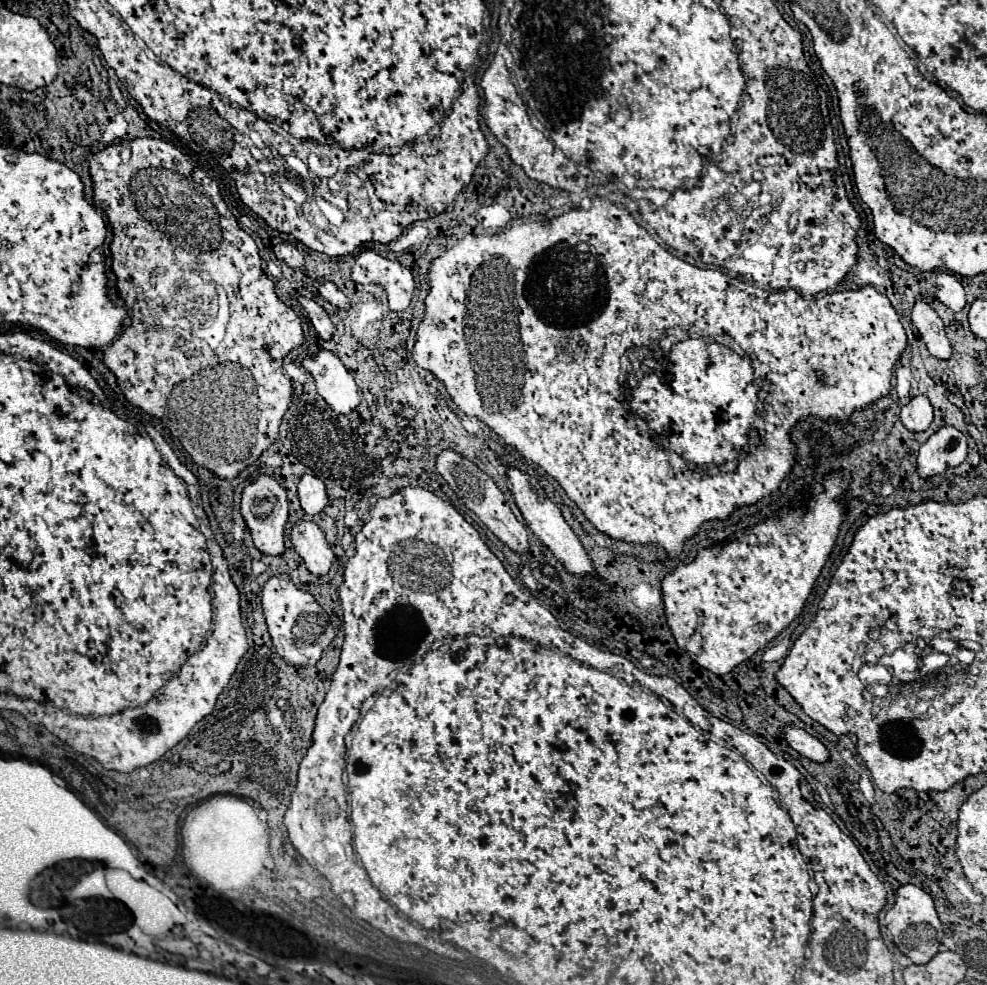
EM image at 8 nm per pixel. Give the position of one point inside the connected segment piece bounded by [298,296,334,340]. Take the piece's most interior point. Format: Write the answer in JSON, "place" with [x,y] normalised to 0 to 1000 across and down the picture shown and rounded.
{"place":[323,321]}

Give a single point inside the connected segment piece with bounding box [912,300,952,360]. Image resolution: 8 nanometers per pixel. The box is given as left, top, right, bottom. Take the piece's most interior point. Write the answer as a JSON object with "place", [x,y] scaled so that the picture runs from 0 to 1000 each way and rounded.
{"place":[936,322]}

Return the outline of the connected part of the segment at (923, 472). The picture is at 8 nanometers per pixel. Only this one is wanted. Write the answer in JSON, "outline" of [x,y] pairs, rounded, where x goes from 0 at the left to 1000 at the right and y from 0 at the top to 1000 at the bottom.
{"outline":[[[956,432],[934,451],[930,461],[930,481],[934,485],[952,481],[963,473],[967,475],[975,471],[979,467],[979,461],[979,443],[967,432]]]}

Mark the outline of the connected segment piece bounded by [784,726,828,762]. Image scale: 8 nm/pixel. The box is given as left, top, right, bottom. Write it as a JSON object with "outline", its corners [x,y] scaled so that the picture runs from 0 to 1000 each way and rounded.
{"outline":[[[794,737],[794,745],[796,745],[796,753],[806,761],[811,763],[813,768],[825,772],[825,774],[837,774],[839,772],[839,761],[837,757],[821,747],[819,743],[815,743],[813,739],[806,739],[806,737]]]}

